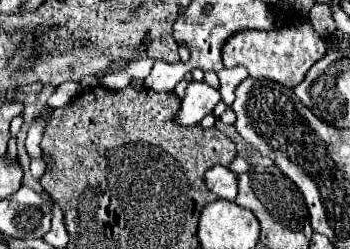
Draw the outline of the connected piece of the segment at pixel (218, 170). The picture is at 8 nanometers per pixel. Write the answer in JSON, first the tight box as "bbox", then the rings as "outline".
{"bbox":[207,167,237,201],"outline":[[[213,167],[207,171],[207,187],[217,193],[221,199],[235,201],[237,197],[237,173],[227,167]]]}

